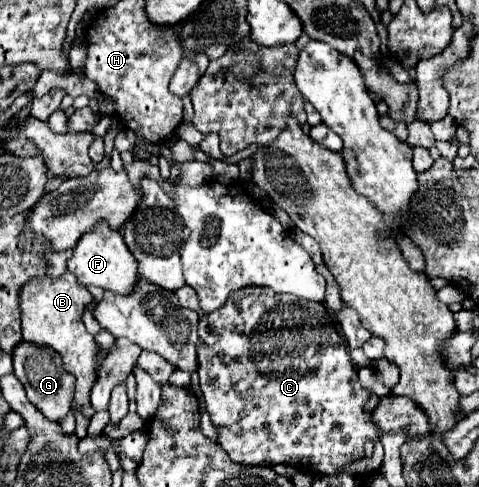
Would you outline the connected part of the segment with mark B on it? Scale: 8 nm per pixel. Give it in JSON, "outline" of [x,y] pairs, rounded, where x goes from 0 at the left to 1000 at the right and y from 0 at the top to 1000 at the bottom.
{"outline":[[[136,559],[132,567],[123,567],[115,575],[98,571],[98,567],[73,571],[61,583],[52,583],[48,600],[44,600],[48,698],[98,706],[119,727],[127,727],[136,764],[144,764],[161,776],[157,809],[152,809],[152,825],[148,825],[148,846],[169,838],[169,846],[182,858],[190,858],[198,850],[198,842],[190,838],[190,825],[186,825],[186,805],[198,789],[203,723],[207,723],[198,694],[182,682],[182,674],[169,657],[186,620],[194,620],[190,600],[182,591],[173,591],[169,583],[161,583],[161,575],[157,575],[157,567],[148,567],[148,559]]]}

